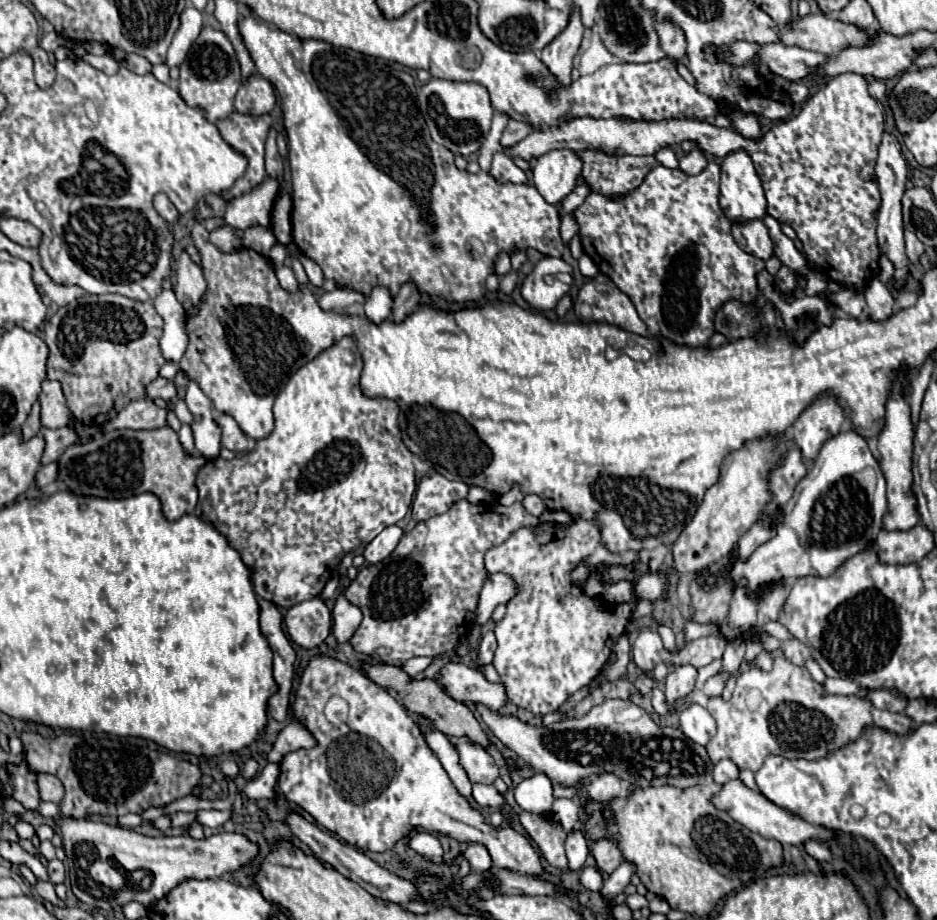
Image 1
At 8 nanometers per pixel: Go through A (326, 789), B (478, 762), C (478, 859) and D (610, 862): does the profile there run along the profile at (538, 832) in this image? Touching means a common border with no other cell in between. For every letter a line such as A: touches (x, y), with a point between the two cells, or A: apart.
A: touches (534, 845)
B: apart
C: apart
D: apart

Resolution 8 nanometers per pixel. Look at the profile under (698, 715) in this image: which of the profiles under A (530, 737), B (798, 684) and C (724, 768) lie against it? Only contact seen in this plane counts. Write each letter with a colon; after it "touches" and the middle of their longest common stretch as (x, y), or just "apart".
A: touches (690, 738)
B: touches (714, 721)
C: apart

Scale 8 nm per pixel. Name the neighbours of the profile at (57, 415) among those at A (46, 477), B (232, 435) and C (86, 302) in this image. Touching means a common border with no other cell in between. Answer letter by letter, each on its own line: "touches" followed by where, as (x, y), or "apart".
A: apart
B: apart
C: touches (63, 395)

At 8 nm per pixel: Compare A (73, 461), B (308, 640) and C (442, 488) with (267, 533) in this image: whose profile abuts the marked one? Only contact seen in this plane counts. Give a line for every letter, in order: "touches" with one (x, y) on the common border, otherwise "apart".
A: touches (196, 487)
B: touches (301, 602)
C: touches (413, 497)

